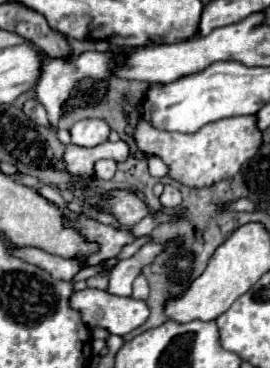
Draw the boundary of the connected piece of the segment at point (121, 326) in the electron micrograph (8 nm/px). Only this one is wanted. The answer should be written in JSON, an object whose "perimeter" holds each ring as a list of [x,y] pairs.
{"perimeter":[[[104,290],[74,292],[70,306],[82,314],[82,320],[94,328],[106,328],[110,334],[128,334],[148,320],[148,304],[136,298],[120,298]]]}

